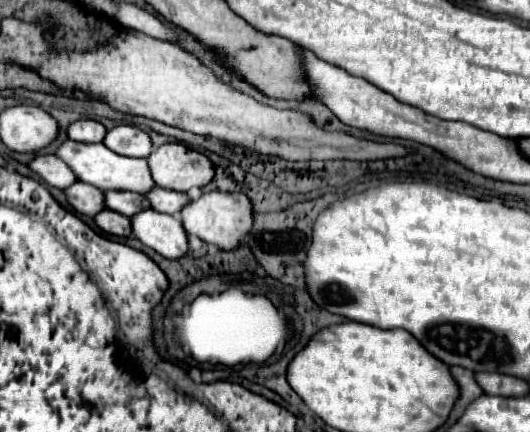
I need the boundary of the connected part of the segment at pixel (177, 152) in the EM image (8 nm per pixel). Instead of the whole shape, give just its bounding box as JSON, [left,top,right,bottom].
[148,144,214,192]

